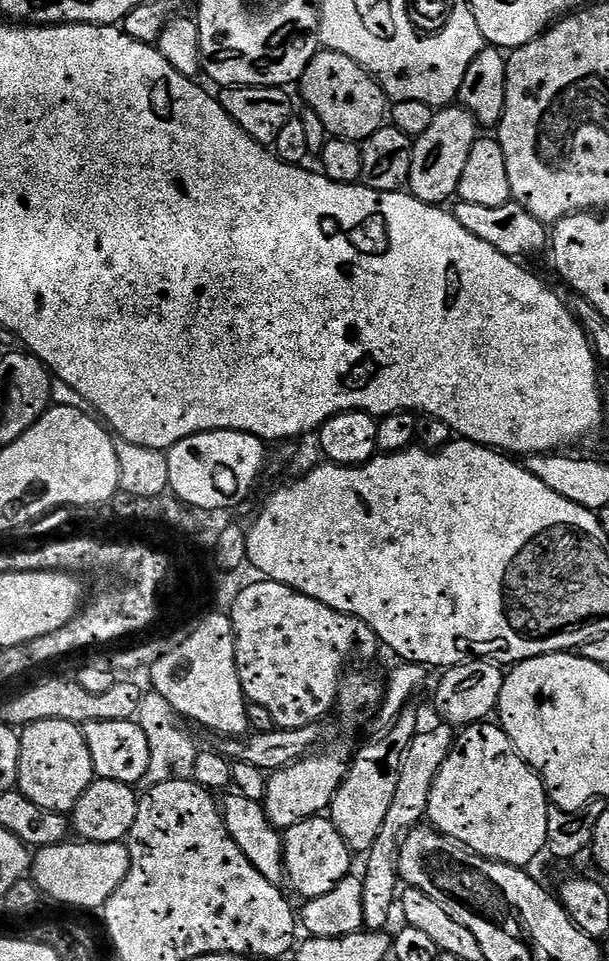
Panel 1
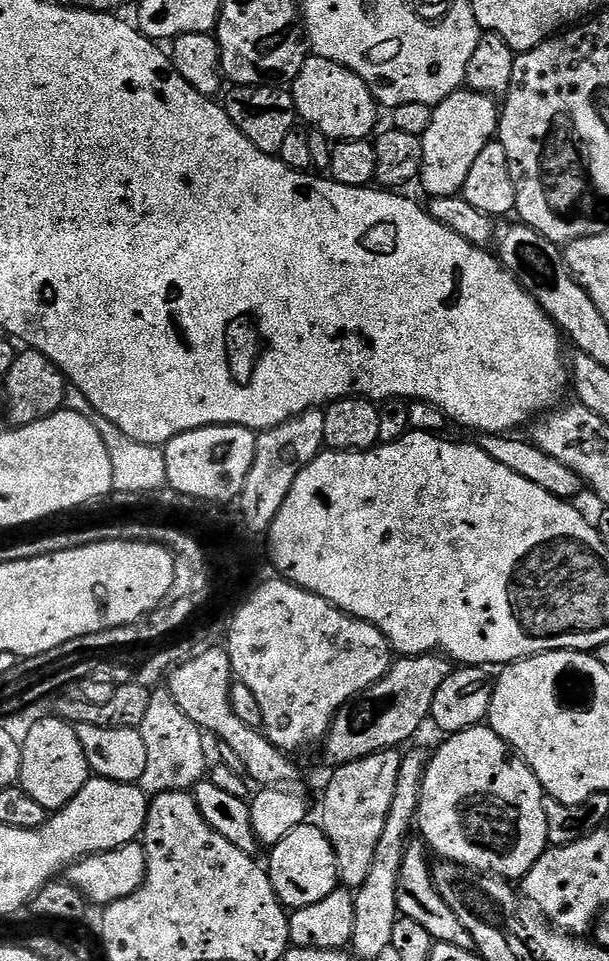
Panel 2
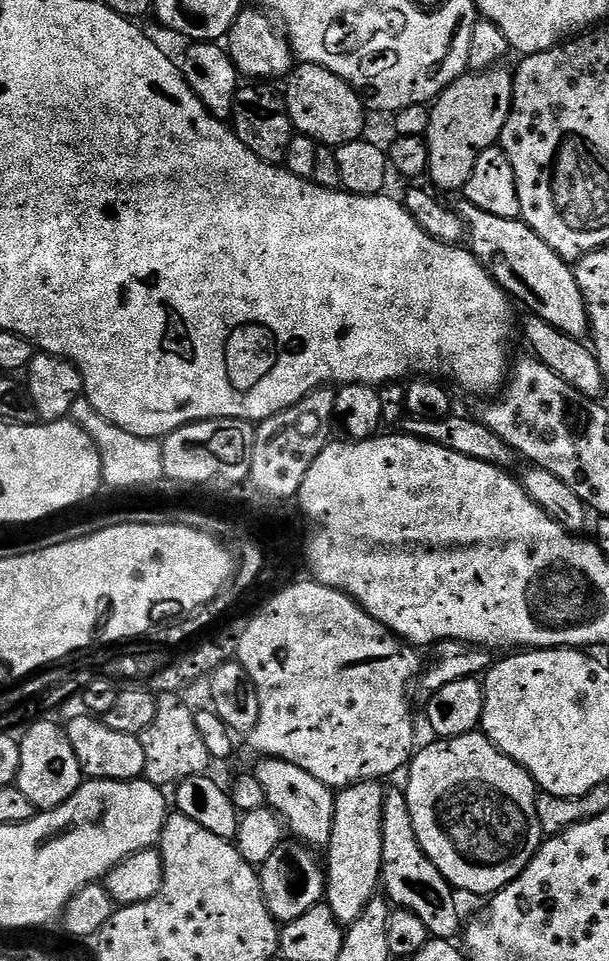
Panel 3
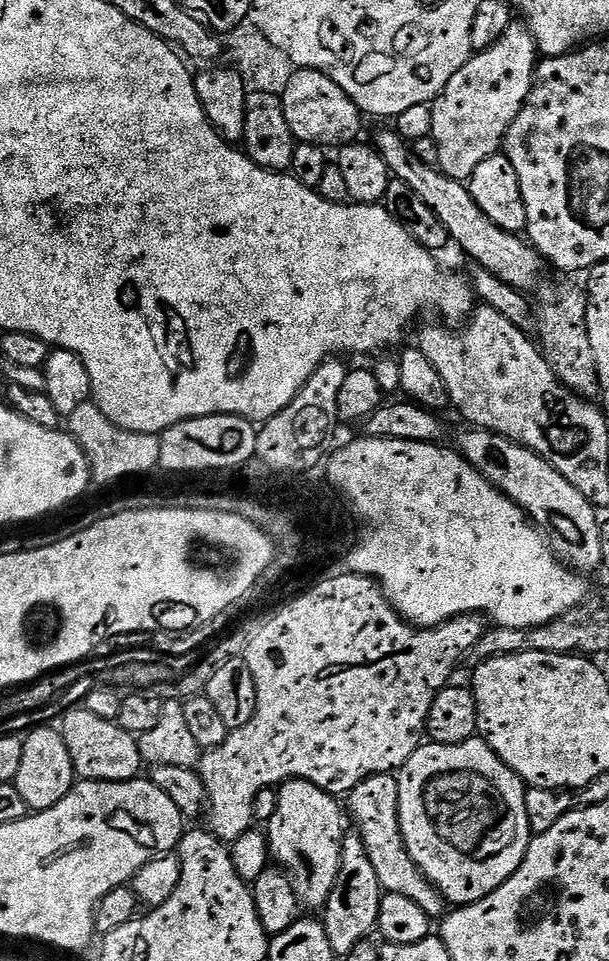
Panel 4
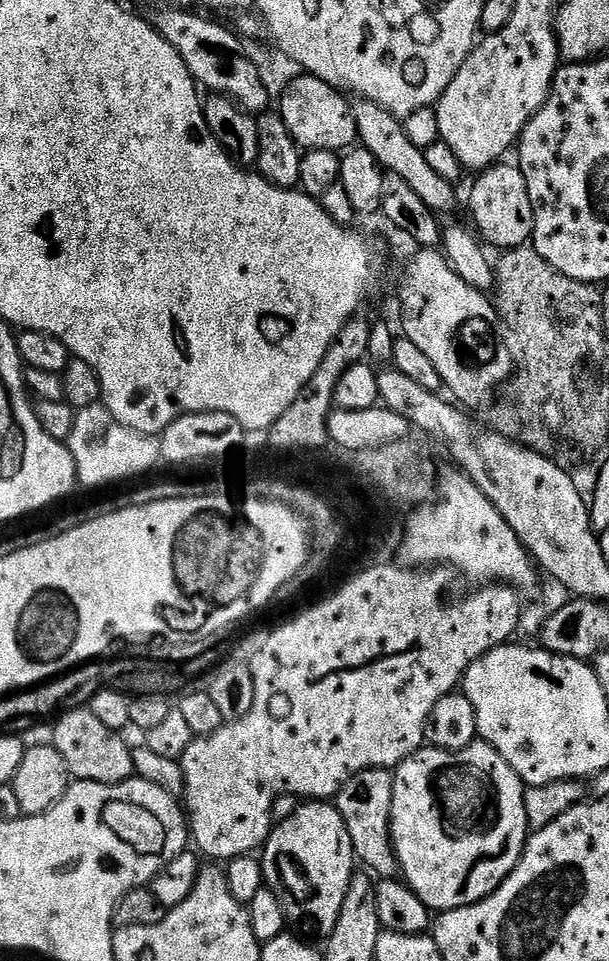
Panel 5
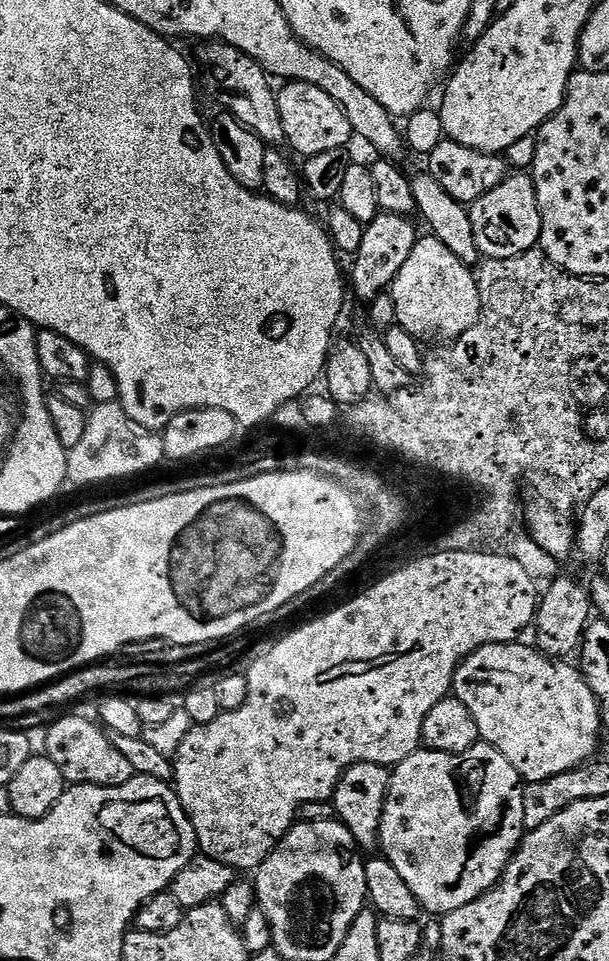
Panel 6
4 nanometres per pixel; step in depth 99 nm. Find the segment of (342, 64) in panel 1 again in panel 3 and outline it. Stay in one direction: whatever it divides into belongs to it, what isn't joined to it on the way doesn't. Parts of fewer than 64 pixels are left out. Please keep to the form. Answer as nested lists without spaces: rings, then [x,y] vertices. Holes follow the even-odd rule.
[[[297,63],[287,77],[288,92],[283,93],[288,103],[292,127],[299,135],[308,136],[321,146],[338,149],[346,142],[354,142],[365,135],[366,104],[361,93],[317,64]]]

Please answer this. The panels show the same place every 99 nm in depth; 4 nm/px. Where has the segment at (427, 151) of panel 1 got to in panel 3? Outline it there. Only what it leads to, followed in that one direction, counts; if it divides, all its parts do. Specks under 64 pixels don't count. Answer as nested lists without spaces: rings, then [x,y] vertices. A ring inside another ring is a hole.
[[[504,66],[472,70],[458,77],[453,84],[436,97],[431,105],[432,117],[428,123],[426,133],[429,150],[429,164],[426,176],[427,179],[430,178],[437,184],[435,187],[441,193],[459,193],[463,190],[474,170],[474,162],[478,162],[478,154],[482,154],[482,150],[493,147],[499,141],[502,126],[506,126],[506,118],[512,113],[512,78],[513,73],[509,69],[507,72]]]

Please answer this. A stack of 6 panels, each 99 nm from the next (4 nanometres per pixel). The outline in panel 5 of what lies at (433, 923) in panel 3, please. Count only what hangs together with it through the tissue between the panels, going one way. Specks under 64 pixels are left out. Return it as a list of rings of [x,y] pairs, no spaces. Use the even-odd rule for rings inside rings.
[[[367,768],[364,772],[354,774],[354,778],[350,778],[350,782],[346,782],[334,797],[335,806],[342,814],[342,822],[346,822],[357,861],[369,873],[380,878],[392,878],[400,872],[390,834],[392,777],[393,773],[389,769]]]

